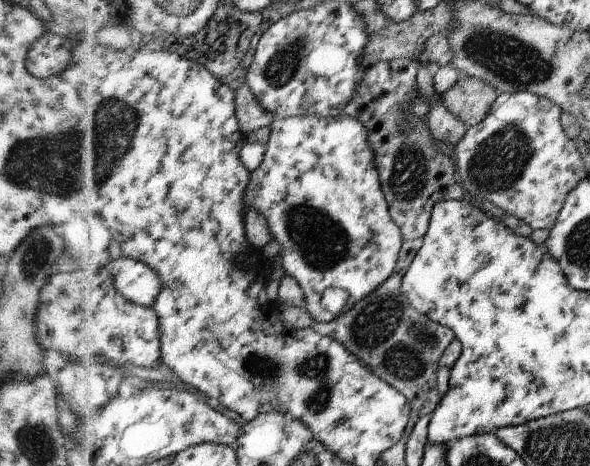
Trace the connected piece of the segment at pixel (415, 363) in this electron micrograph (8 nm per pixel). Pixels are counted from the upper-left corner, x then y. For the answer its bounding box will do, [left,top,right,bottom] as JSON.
[313,239,457,429]

